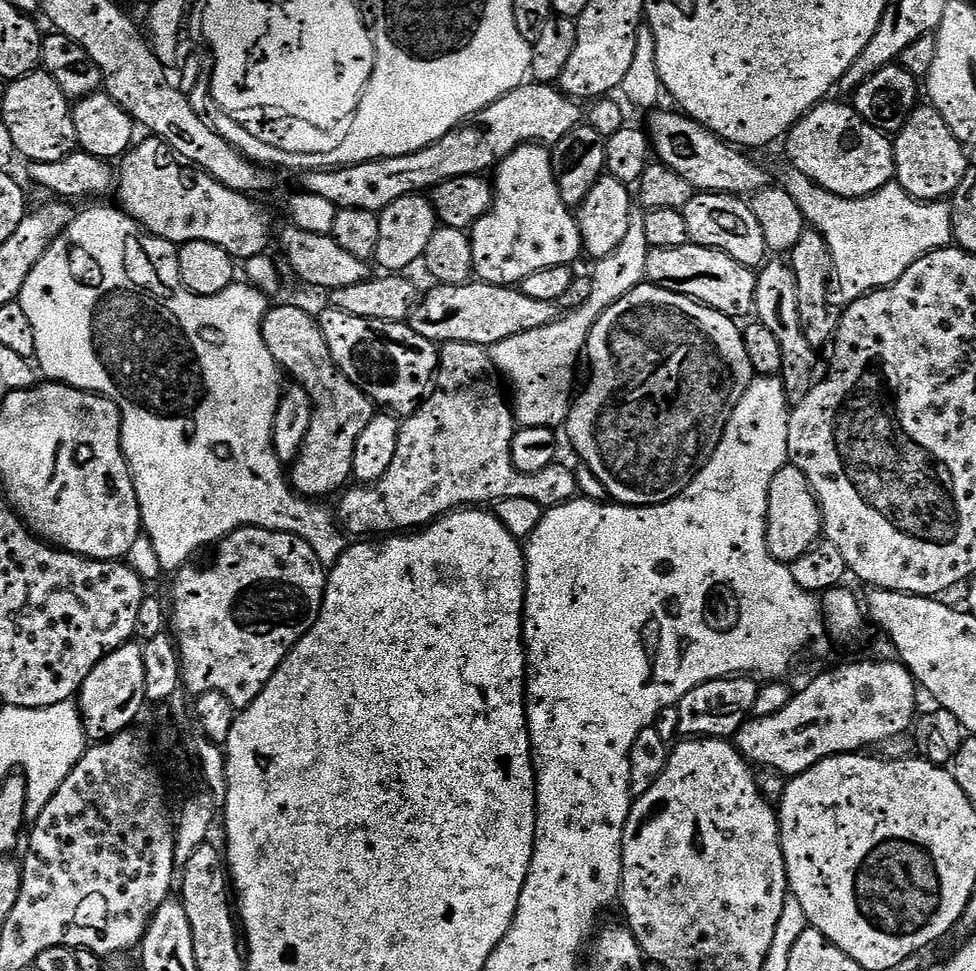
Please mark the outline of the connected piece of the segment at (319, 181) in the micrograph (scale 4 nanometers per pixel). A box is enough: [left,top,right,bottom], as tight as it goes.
[299,82,582,214]

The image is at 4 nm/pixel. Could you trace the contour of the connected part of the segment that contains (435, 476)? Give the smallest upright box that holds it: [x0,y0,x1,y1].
[338,341,581,538]

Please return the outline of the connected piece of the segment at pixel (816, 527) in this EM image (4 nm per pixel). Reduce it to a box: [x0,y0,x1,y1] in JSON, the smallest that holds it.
[768,462,824,565]

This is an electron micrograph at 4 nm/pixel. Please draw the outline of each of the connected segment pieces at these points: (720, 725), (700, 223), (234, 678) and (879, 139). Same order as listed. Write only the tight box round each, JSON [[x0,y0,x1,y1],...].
[[678,675,761,738],[682,192,769,270],[174,528,326,710],[788,103,896,200]]

